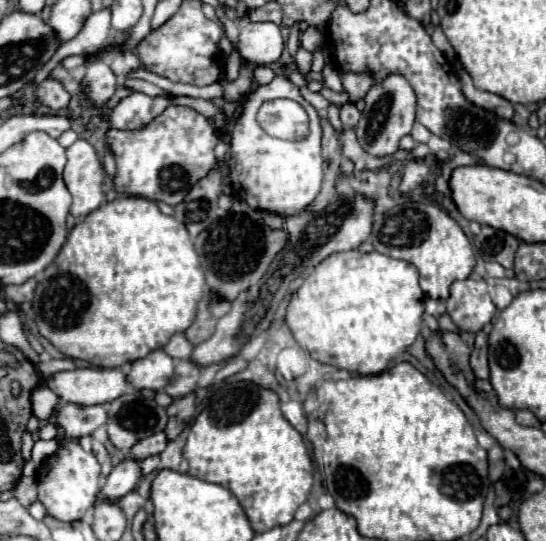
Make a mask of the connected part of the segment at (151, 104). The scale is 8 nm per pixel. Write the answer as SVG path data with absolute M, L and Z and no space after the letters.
M132 94L112 110L110 124L116 130L140 130L152 122L152 118L160 116L170 102L170 96L150 98L146 94Z

